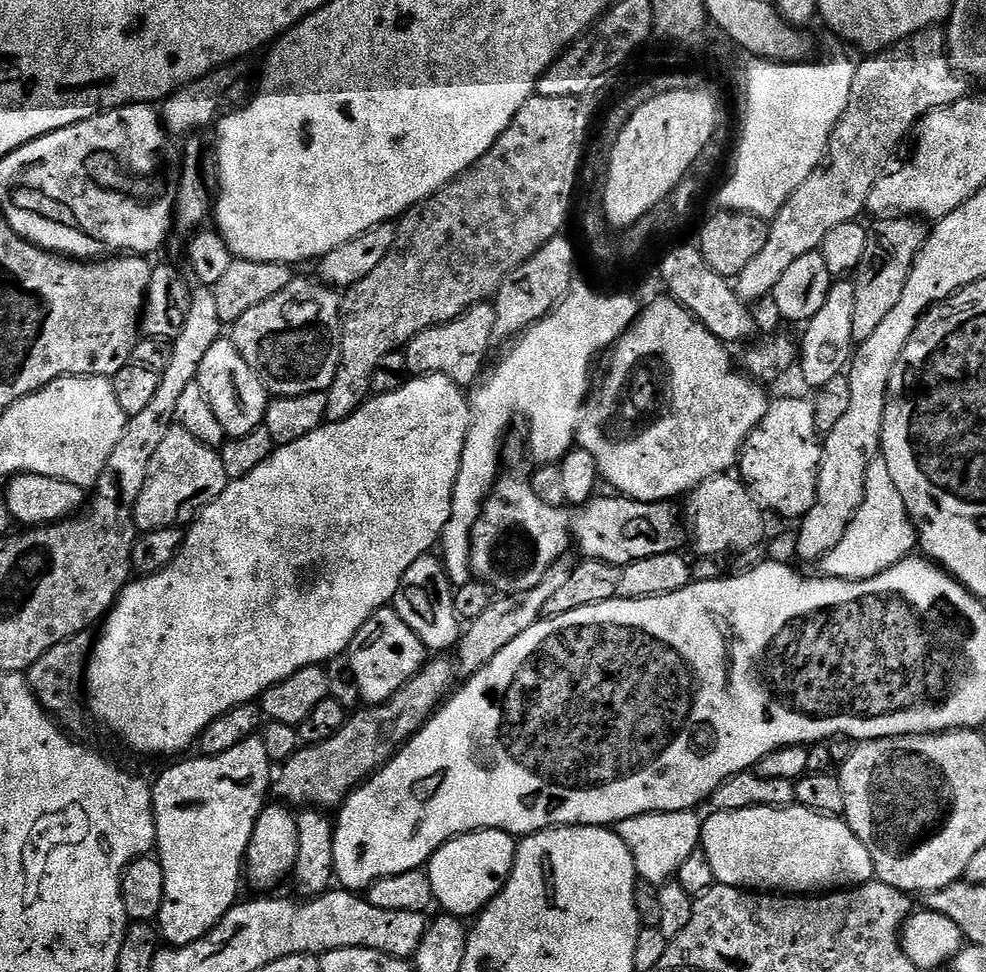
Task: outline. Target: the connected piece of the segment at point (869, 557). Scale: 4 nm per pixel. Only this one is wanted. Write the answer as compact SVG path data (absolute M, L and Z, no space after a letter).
M878 458L870 462L862 502L838 546L834 546L834 550L824 557L822 572L839 580L874 578L887 568L893 568L899 560L908 559L917 544L916 528L906 510L902 494L898 494L894 486L894 478L890 478L890 466L886 466L883 458Z

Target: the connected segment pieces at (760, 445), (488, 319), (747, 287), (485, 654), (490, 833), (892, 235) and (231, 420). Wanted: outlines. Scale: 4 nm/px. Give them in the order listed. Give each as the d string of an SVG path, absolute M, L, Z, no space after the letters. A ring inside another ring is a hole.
M773 399L769 403L766 418L762 418L759 426L749 434L744 449L740 451L738 476L765 509L776 511L783 517L797 515L796 517L803 518L810 510L810 506L814 506L821 459L822 434L816 429L812 400Z
M485 302L463 312L456 320L422 330L422 334L415 336L403 349L409 373L413 377L445 376L461 386L475 385L485 371L484 359L488 356L488 347L494 344L492 331L495 321L495 307Z
M940 26L924 28L920 32L910 34L905 40L891 44L881 52L859 61L856 64L854 86L850 86L850 102L846 102L846 110L834 126L823 162L814 170L814 174L810 174L810 178L806 178L806 182L802 182L802 186L798 186L798 190L794 190L782 210L778 210L778 214L771 217L766 246L762 246L761 252L747 264L746 270L742 270L742 274L735 277L734 287L740 299L745 302L753 302L752 300L756 299L767 301L774 286L778 286L778 281L782 279L782 274L786 274L786 269L797 258L802 258L802 254L817 251L826 234L834 230L834 226L859 221L860 211L863 213L868 207L870 190L874 190L880 177L885 175L889 167L887 164L891 162L896 147L903 142L904 135L911 128L913 131L935 108L945 108L965 99L969 95L967 82L969 83L948 61L946 32Z
M565 558L558 561L548 571L544 581L529 592L523 593L519 598L497 599L490 606L490 610L486 610L486 614L470 621L463 629L459 645L454 652L455 657L457 655L460 658L459 671L465 677L471 678L475 672L482 670L503 648L510 646L510 642L514 642L514 638L518 638L522 630L530 630L530 626L534 626L537 620L541 619L546 602L550 602L550 598L554 598L554 594L558 594L558 590L562 590L562 586L570 578L574 567L573 561L570 560Z
M483 828L481 832L467 832L465 836L455 836L446 841L426 865L430 878L430 886L436 895L435 903L441 904L443 911L449 916L472 918L483 912L484 907L493 900L506 886L516 861L517 837L510 832L503 832L497 828Z
M911 216L880 218L875 223L868 234L866 254L862 254L860 267L854 273L856 289L852 339L856 344L866 342L866 338L870 338L870 334L874 334L878 325L890 315L890 310L894 310L898 298L902 298L902 289L906 286L906 278L910 278L914 258L922 250L929 233L929 229L919 219Z
M221 338L214 342L214 346L210 346L206 358L202 358L202 366L196 378L202 390L206 390L206 398L210 398L210 406L214 406L214 414L218 417L218 422L222 422L229 437L250 434L250 430L263 425L270 394L264 389L264 383L258 374L246 366L246 358L238 354L231 339Z

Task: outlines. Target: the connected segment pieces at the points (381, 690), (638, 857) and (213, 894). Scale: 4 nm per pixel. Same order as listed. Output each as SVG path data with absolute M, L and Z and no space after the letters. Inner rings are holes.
M395 607L380 608L358 630L358 634L352 639L352 645L346 653L350 666L354 670L354 678L358 678L358 690L361 701L371 706L381 704L390 699L410 678L419 674L429 659L430 653L424 647L424 643L402 622L402 618L396 613Z
M695 811L663 812L650 815L636 815L634 818L621 820L616 831L635 858L637 877L651 884L666 884L700 844L703 823Z
M259 735L246 738L246 742L238 742L238 746L234 746L234 750L226 750L226 754L218 754L217 756L197 755L195 759L184 760L181 764L170 765L157 778L156 784L154 780L151 785L154 822L156 823L156 847L154 852L162 866L162 874L166 874L166 894L162 898L162 910L158 917L158 932L162 937L163 943L173 948L190 946L190 942L198 942L198 938L210 934L210 930L214 930L214 926L218 926L218 922L222 922L224 915L237 904L239 896L236 895L240 892L240 880L242 884L242 873L246 868L250 834L254 834L256 819L262 809L266 807L266 801L269 799L269 797L267 798L268 792L270 796L270 789L274 784L274 764L270 754L266 754L266 746Z

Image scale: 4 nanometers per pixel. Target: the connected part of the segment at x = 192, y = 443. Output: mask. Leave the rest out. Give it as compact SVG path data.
M174 426L166 438L162 438L158 454L151 459L146 486L142 486L142 494L138 494L132 521L140 532L187 525L207 504L217 500L228 489L229 483L219 451L198 442L198 438L186 434L184 428Z

